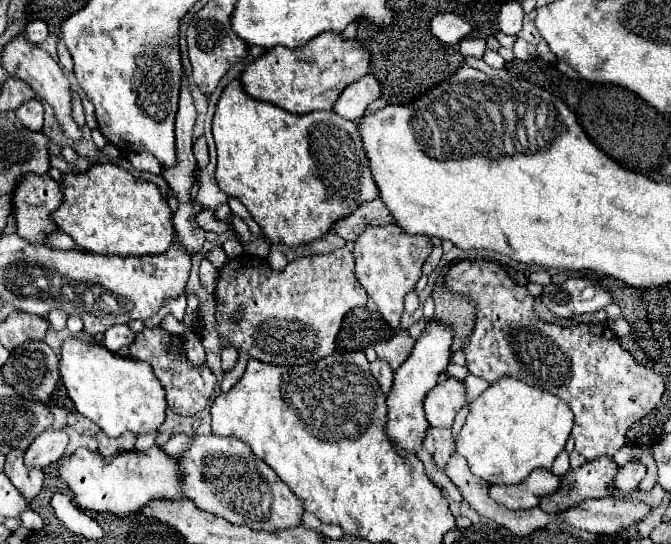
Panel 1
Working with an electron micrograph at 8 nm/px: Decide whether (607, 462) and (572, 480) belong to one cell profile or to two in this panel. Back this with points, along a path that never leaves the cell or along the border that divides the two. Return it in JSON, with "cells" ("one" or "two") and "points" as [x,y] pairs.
{"cells":"one","points":[[587,480],[572,475]]}

